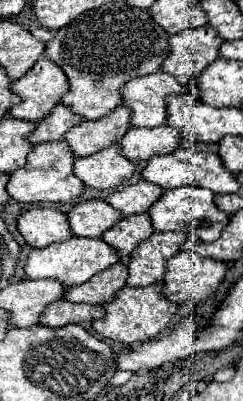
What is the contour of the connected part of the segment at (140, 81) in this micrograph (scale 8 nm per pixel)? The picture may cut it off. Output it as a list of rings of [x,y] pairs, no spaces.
[[[157,71],[157,73],[149,73],[149,75],[135,77],[135,79],[127,81],[121,87],[121,103],[131,109],[131,125],[135,125],[135,127],[159,127],[159,125],[165,125],[165,115],[167,115],[163,97],[171,95],[171,93],[187,93],[187,91],[189,89],[185,85],[179,85],[175,81],[175,77],[167,77],[167,73]]]

